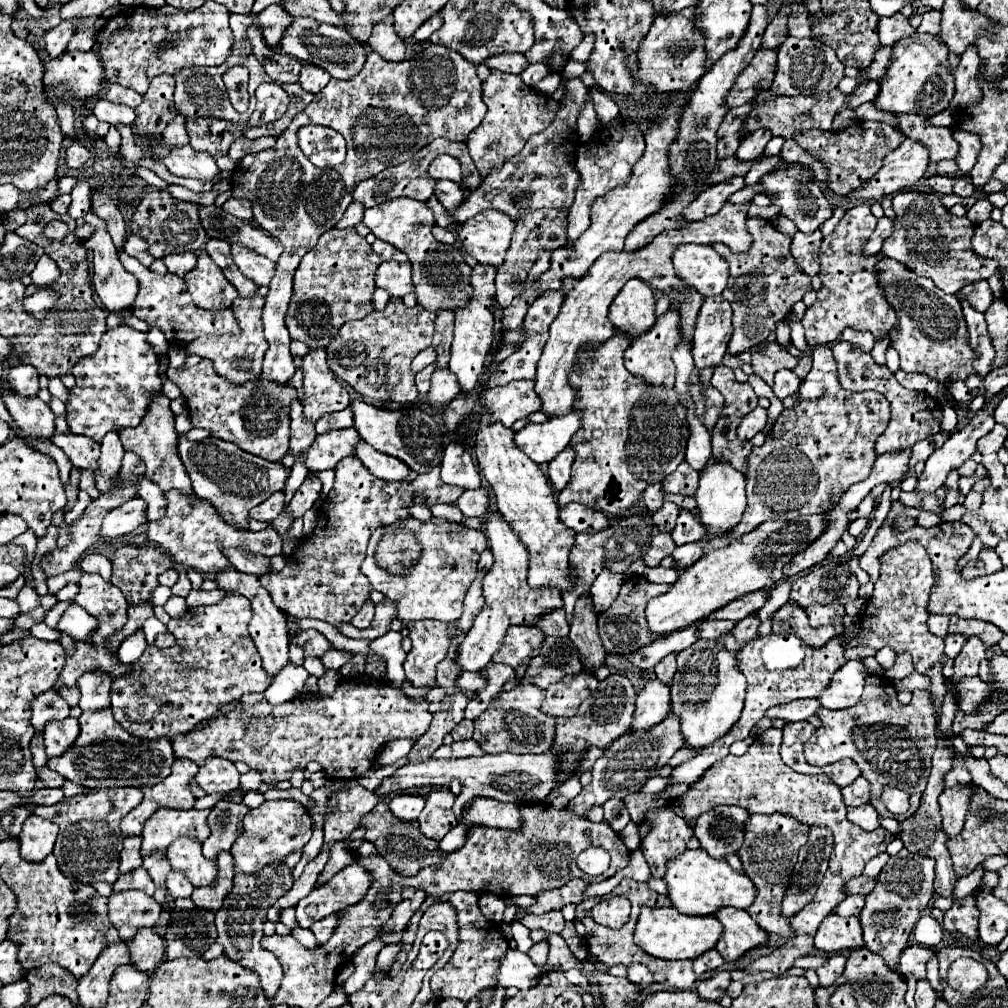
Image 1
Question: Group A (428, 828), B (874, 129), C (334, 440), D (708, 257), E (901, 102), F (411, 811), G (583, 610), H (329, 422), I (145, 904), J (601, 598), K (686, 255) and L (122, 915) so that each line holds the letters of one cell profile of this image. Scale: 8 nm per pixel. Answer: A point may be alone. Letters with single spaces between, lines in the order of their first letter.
A
B
C
D K
E
F
G
H
I L
J

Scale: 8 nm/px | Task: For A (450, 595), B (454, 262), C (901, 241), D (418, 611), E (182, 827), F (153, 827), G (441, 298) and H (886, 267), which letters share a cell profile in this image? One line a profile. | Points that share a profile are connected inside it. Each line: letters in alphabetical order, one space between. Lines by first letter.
A D
B G
C
E F
H

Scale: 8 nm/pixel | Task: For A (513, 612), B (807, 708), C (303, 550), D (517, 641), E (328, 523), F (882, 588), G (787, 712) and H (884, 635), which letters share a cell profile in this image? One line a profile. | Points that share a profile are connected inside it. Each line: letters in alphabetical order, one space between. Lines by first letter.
A
B G
C E
D
F H

